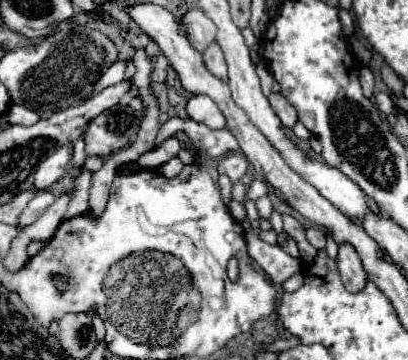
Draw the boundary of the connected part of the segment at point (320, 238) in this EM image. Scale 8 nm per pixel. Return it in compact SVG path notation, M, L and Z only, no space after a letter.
M305 226L305 236L311 246L325 248L325 232L319 226Z

